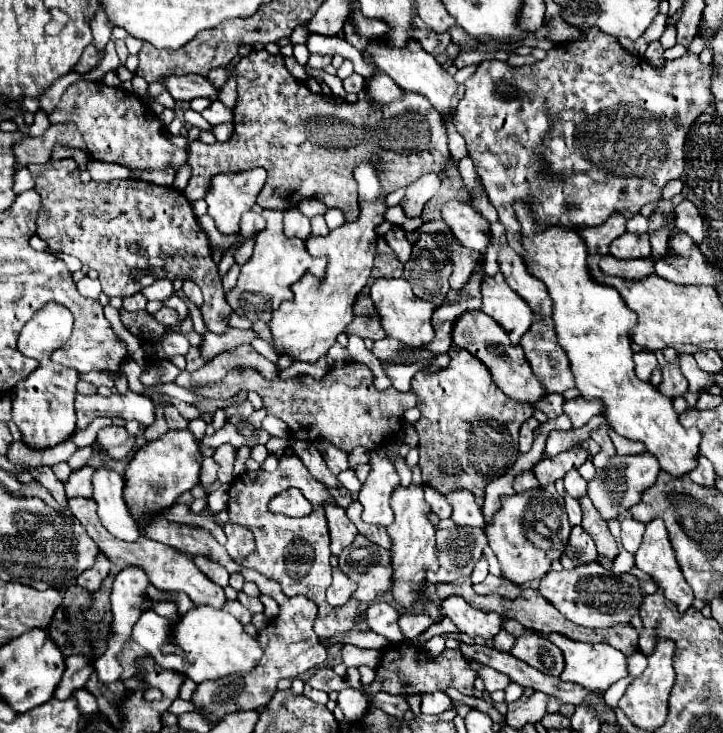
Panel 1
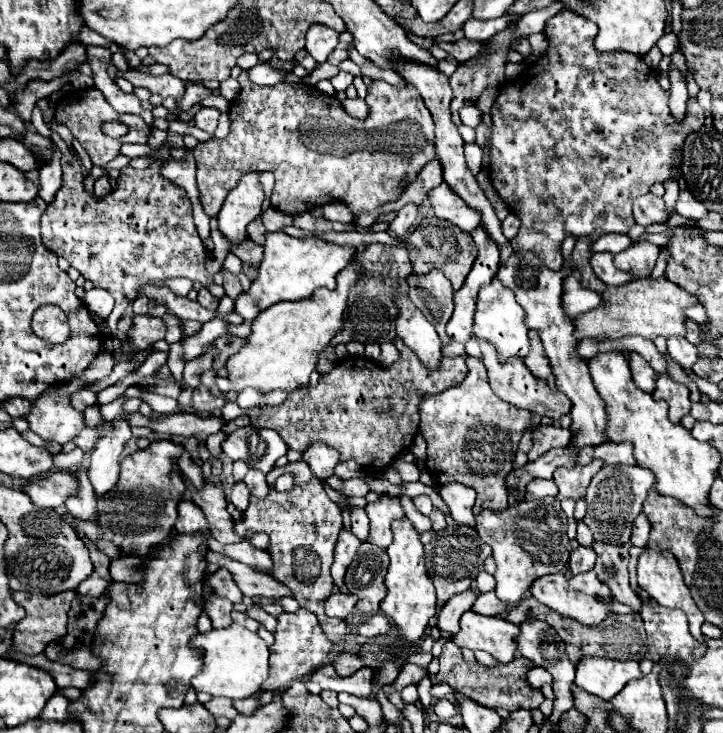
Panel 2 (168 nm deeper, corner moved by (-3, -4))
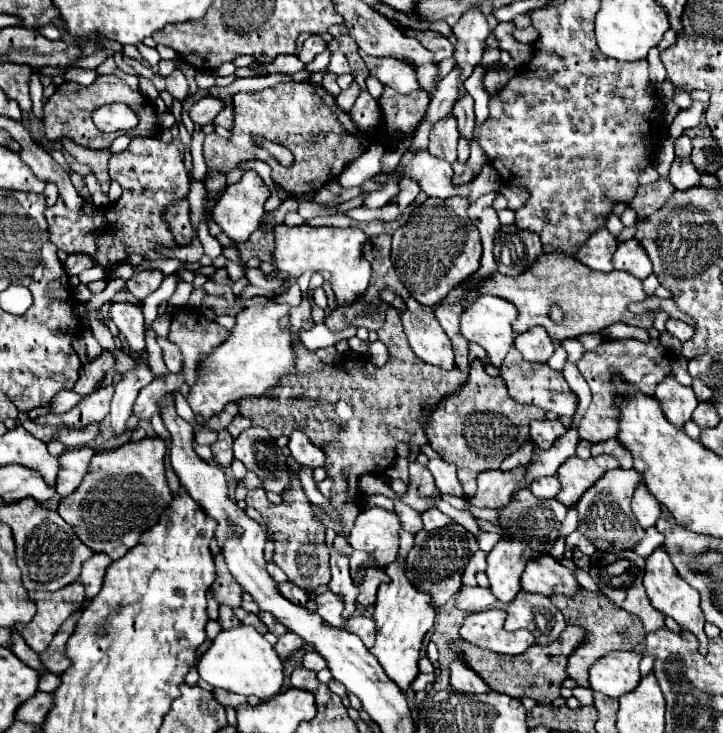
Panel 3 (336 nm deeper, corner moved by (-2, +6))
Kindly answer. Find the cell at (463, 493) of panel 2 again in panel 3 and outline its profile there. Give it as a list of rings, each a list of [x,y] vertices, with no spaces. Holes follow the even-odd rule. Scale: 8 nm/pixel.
[[[428,444],[421,449],[421,453],[425,453],[429,457],[427,469],[431,471],[435,485],[441,489],[441,493],[463,497],[463,489],[461,489],[461,483],[457,479],[455,465],[451,465],[449,461],[443,461],[443,457],[439,457],[439,453],[435,453]]]

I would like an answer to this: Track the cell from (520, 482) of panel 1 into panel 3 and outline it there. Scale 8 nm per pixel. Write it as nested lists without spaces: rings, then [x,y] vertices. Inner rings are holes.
[[[541,477],[541,479],[533,481],[533,485],[531,485],[533,495],[539,499],[551,499],[559,493],[559,489],[561,489],[561,483],[557,477]]]

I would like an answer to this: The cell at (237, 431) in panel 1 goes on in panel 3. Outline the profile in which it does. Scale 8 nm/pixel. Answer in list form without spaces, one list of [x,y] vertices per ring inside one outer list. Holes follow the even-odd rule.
[[[253,425],[243,431],[233,443],[233,453],[235,459],[261,479],[265,491],[283,495],[283,489],[291,485],[285,455],[267,429]]]

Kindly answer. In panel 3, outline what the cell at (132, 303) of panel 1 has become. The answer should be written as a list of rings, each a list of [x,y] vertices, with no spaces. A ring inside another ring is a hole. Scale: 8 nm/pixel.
[[[141,271],[137,275],[133,275],[131,279],[127,279],[127,289],[137,297],[137,299],[145,299],[147,295],[151,295],[163,281],[163,273],[161,271]]]

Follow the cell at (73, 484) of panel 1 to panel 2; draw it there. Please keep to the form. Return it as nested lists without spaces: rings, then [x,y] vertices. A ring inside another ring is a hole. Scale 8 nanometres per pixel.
[[[56,471],[44,479],[36,479],[24,491],[32,497],[32,503],[36,507],[56,509],[78,491],[78,479],[72,473]]]

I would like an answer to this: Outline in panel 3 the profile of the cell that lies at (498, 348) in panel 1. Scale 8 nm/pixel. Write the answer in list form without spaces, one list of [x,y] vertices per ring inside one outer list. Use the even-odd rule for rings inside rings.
[[[513,347],[507,353],[507,357],[505,357],[503,365],[501,365],[501,377],[507,383],[509,395],[515,401],[527,403],[527,405],[535,405],[535,407],[541,407],[545,411],[555,411],[557,415],[567,415],[567,417],[575,415],[575,405],[579,403],[577,397],[575,397],[575,393],[569,389],[563,373],[551,369],[547,363],[525,361],[523,355]]]

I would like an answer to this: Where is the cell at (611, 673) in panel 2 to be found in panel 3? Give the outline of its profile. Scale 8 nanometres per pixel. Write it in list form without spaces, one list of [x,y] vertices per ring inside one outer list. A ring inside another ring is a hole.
[[[615,651],[601,657],[589,669],[589,685],[611,699],[619,699],[625,693],[635,691],[641,681],[639,661],[643,653],[639,651]]]

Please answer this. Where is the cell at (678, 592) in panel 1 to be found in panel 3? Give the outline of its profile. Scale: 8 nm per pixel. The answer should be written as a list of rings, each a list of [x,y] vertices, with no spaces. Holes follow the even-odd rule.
[[[659,547],[655,549],[655,553],[647,559],[647,573],[643,577],[643,585],[647,589],[647,595],[651,599],[651,605],[661,611],[663,615],[671,617],[677,621],[677,625],[681,629],[687,629],[691,631],[697,639],[699,639],[699,653],[707,653],[707,635],[703,631],[703,625],[705,625],[705,617],[703,617],[703,611],[699,607],[699,593],[687,585],[687,581],[683,581],[677,573],[677,569],[671,565],[671,559],[667,557],[665,549]]]

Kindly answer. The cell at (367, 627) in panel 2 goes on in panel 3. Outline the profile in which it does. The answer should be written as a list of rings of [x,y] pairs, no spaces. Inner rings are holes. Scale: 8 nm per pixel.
[[[351,617],[347,619],[347,631],[361,637],[361,641],[367,645],[367,649],[375,643],[375,623],[369,617]]]

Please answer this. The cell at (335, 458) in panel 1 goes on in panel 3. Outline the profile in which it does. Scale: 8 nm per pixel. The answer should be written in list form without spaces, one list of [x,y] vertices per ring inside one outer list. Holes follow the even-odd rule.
[[[293,431],[291,433],[291,441],[289,441],[289,451],[295,457],[295,461],[303,467],[309,469],[317,469],[323,465],[325,461],[325,453],[323,449],[311,445],[311,441],[301,433],[301,431]]]

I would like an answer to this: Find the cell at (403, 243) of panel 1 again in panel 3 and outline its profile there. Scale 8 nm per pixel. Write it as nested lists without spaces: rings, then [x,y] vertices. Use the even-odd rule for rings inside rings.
[[[403,179],[401,183],[401,191],[399,191],[399,199],[397,199],[397,205],[399,205],[399,209],[401,211],[405,211],[413,201],[415,201],[415,197],[419,195],[419,185],[415,185],[415,181],[411,181],[411,179]]]

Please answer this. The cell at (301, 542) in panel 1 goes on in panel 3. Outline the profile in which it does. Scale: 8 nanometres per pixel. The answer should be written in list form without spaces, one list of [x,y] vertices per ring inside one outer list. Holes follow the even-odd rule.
[[[291,473],[291,489],[283,493],[281,505],[273,505],[263,489],[255,489],[247,493],[245,503],[261,513],[263,523],[267,529],[275,533],[275,547],[273,547],[273,563],[279,565],[289,581],[303,589],[315,589],[319,585],[327,585],[331,581],[331,569],[329,569],[329,547],[325,545],[325,527],[323,523],[313,515],[311,503],[307,501],[297,475]]]

